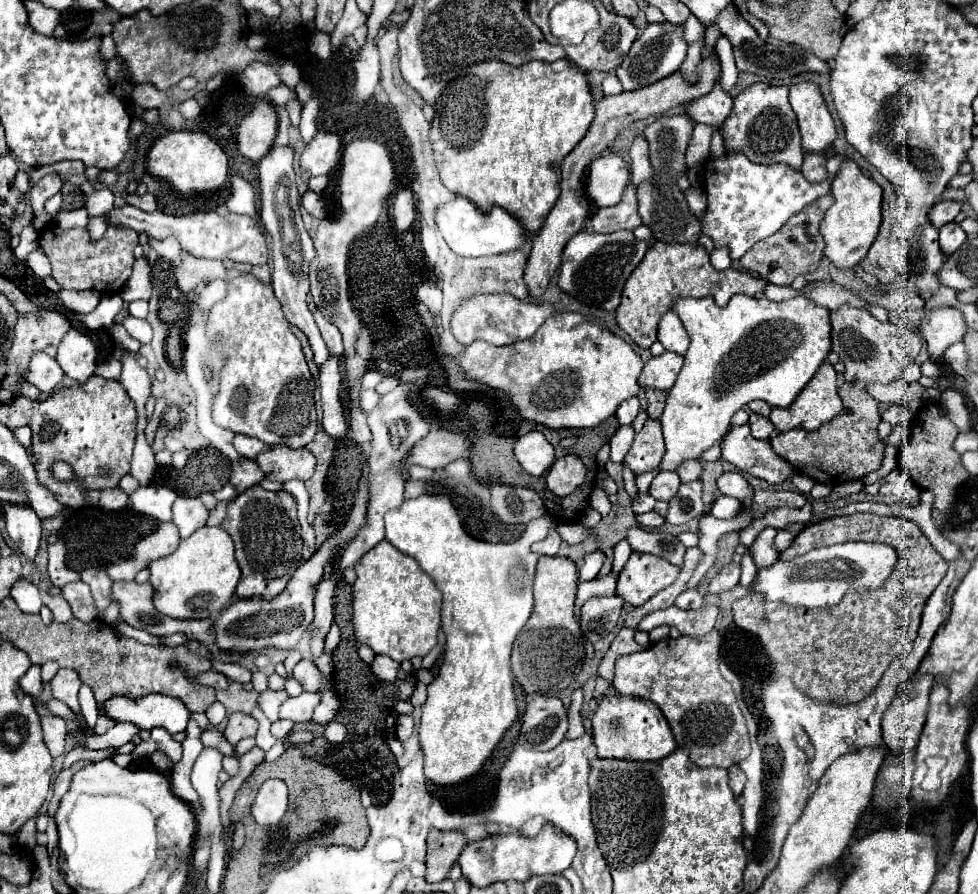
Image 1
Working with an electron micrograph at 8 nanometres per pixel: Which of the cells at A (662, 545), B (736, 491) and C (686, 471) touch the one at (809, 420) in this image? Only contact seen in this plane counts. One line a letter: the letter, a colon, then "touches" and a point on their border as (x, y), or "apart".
A: apart
B: apart
C: apart

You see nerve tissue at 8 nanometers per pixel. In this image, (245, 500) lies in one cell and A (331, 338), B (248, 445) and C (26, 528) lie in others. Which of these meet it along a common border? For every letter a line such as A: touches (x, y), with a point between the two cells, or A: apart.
A: apart
B: apart
C: apart

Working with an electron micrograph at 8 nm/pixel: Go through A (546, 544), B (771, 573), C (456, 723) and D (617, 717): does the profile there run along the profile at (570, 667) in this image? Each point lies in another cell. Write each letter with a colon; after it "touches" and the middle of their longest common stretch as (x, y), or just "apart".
A: touches (547, 555)
B: apart
C: touches (526, 622)
D: apart

